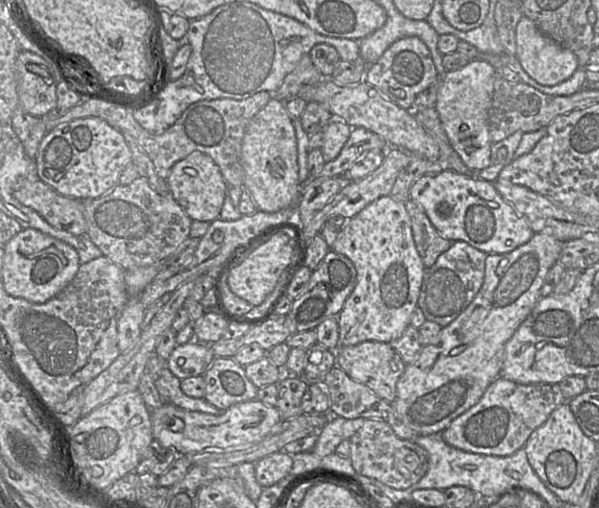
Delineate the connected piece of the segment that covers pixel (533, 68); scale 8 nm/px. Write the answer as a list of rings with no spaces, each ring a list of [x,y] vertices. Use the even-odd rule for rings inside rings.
[[[522,17],[516,27],[515,55],[527,74],[544,86],[554,86],[569,79],[579,68],[578,59],[573,52],[543,34],[527,17]]]

